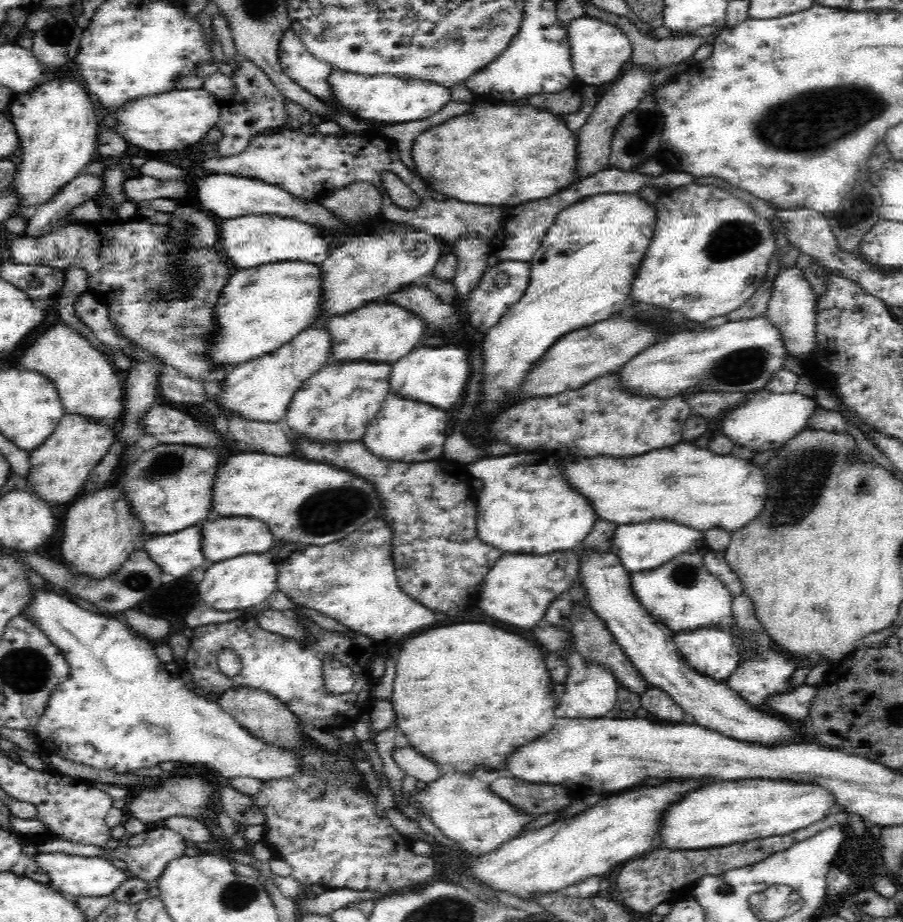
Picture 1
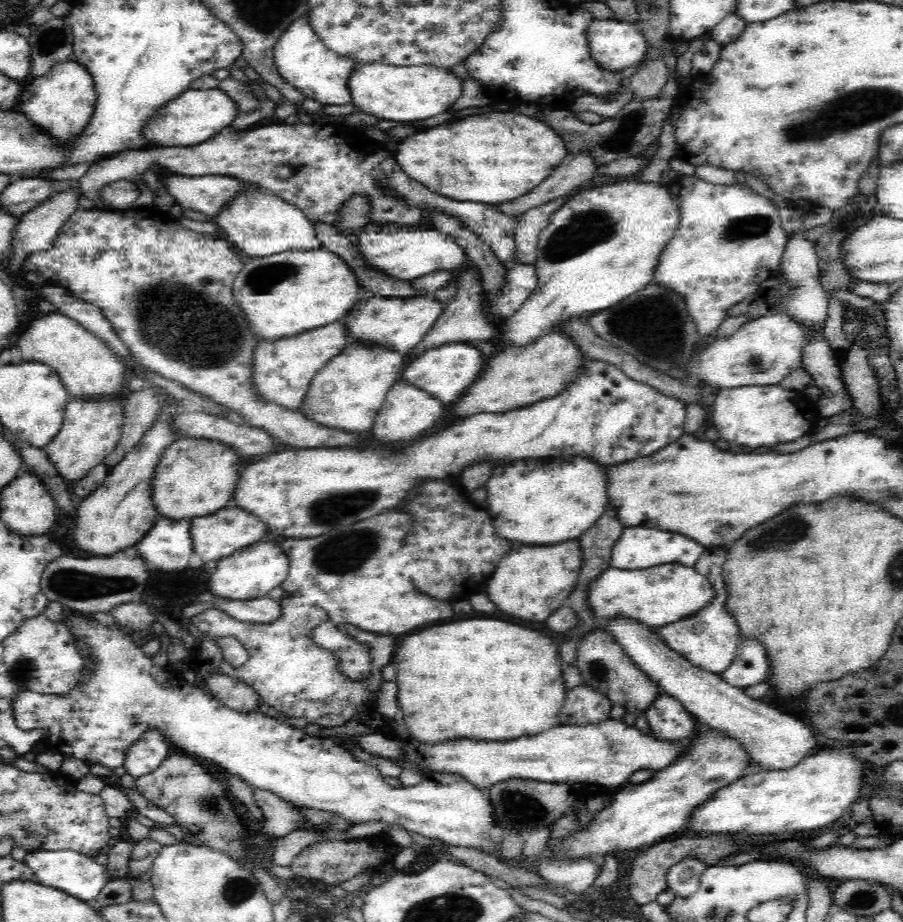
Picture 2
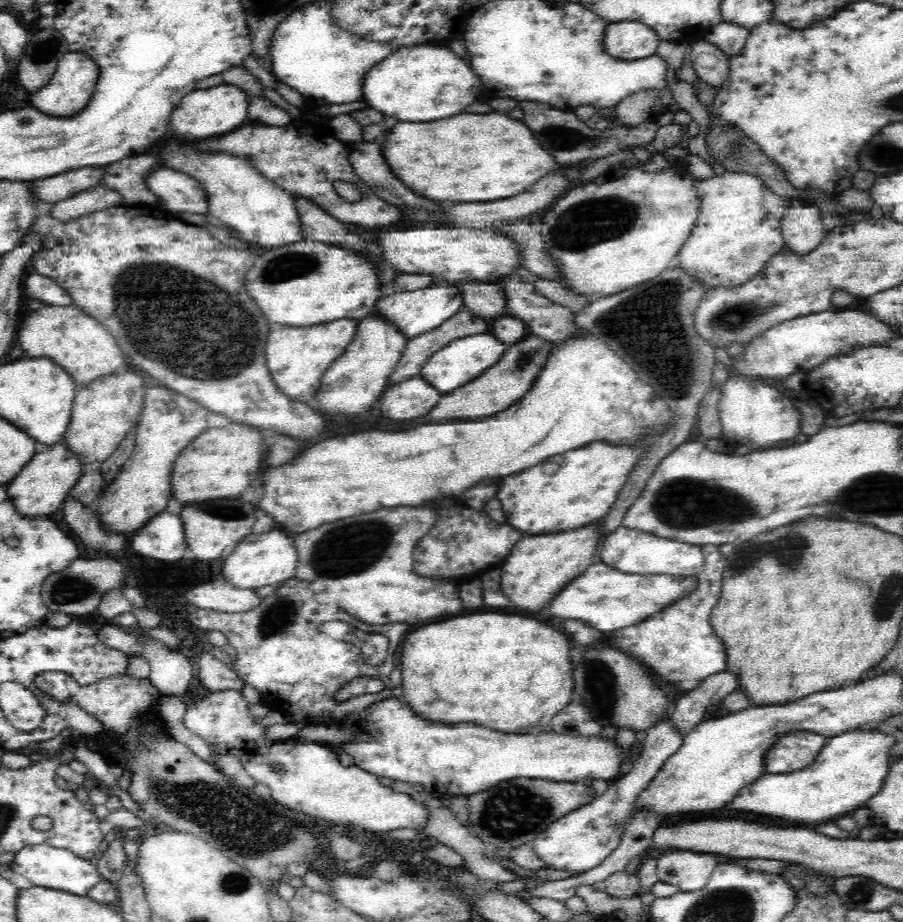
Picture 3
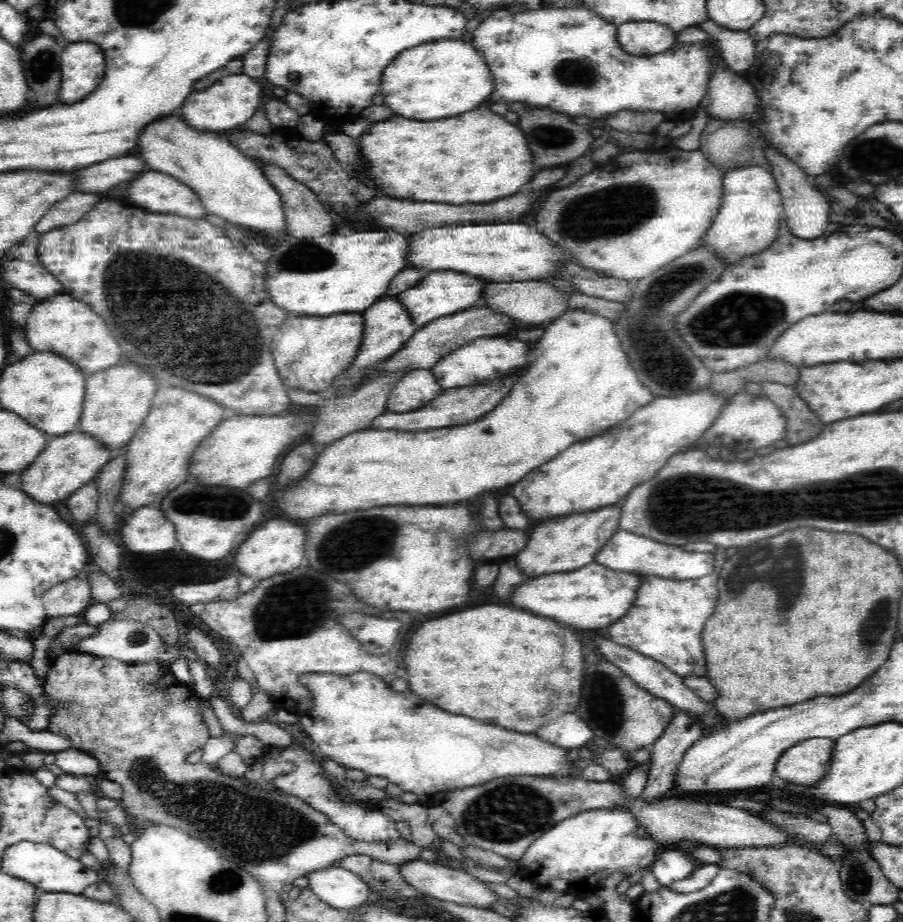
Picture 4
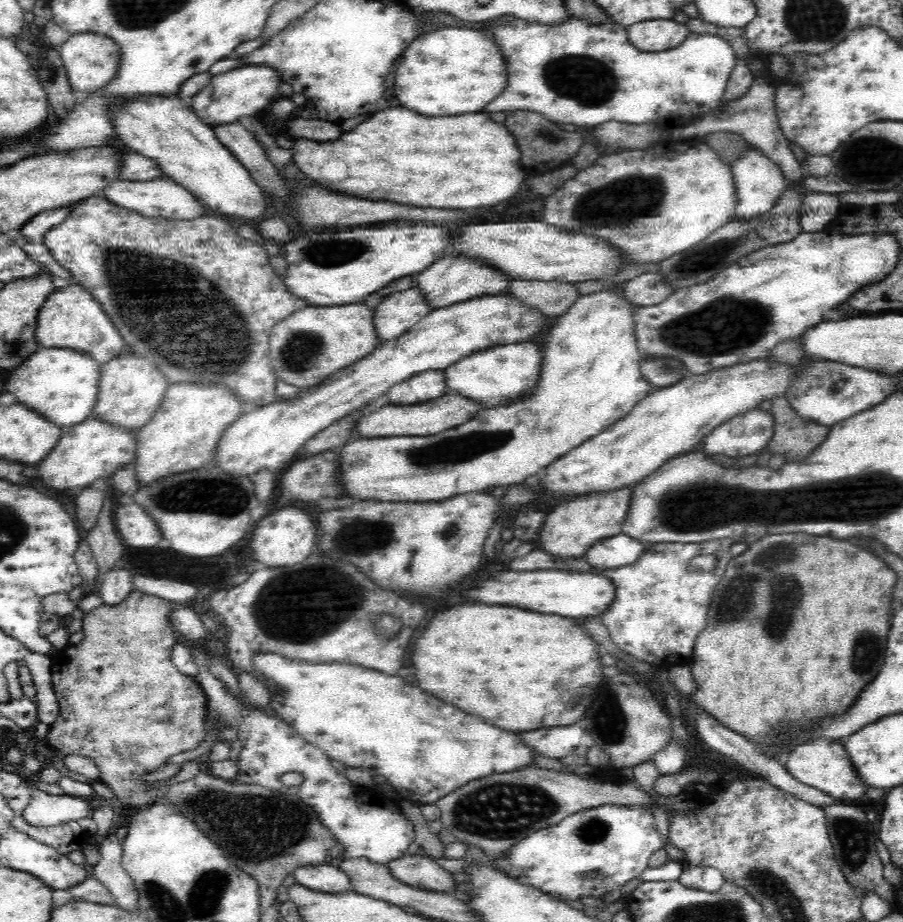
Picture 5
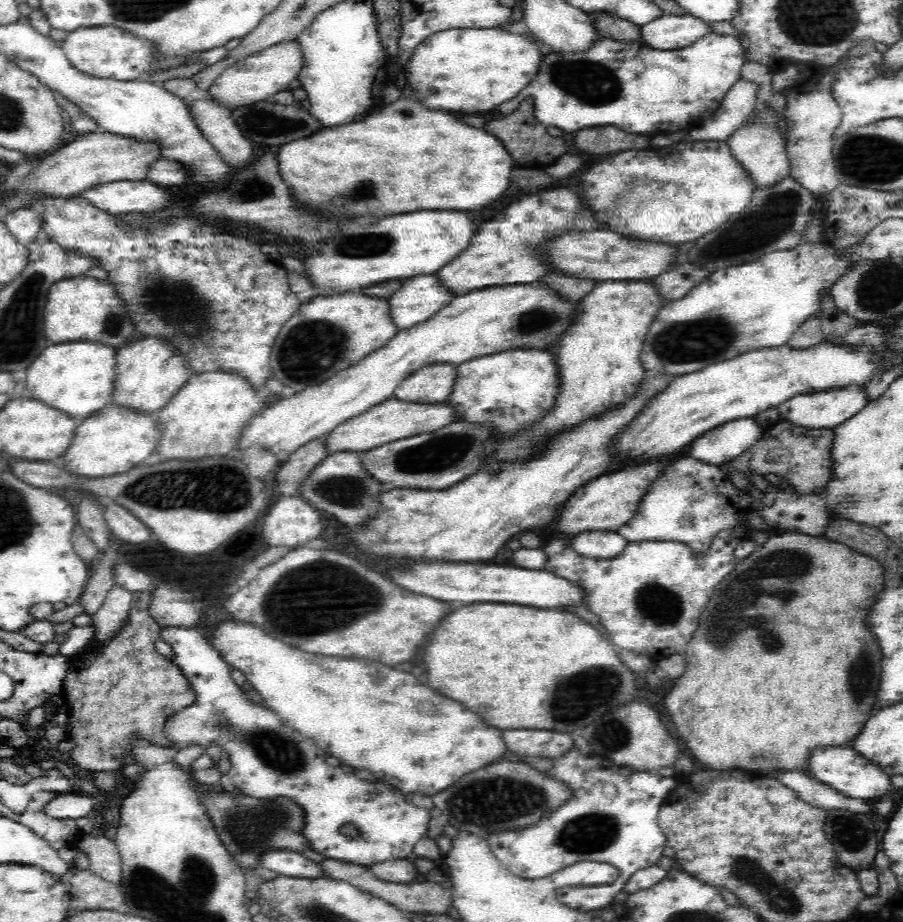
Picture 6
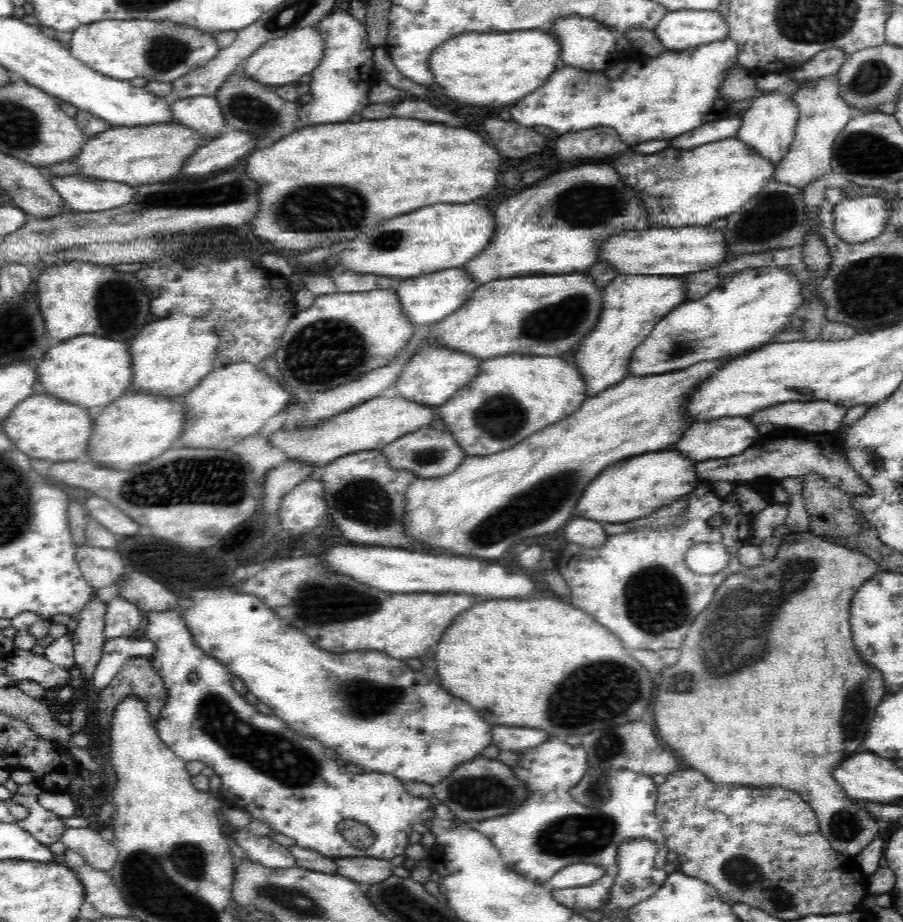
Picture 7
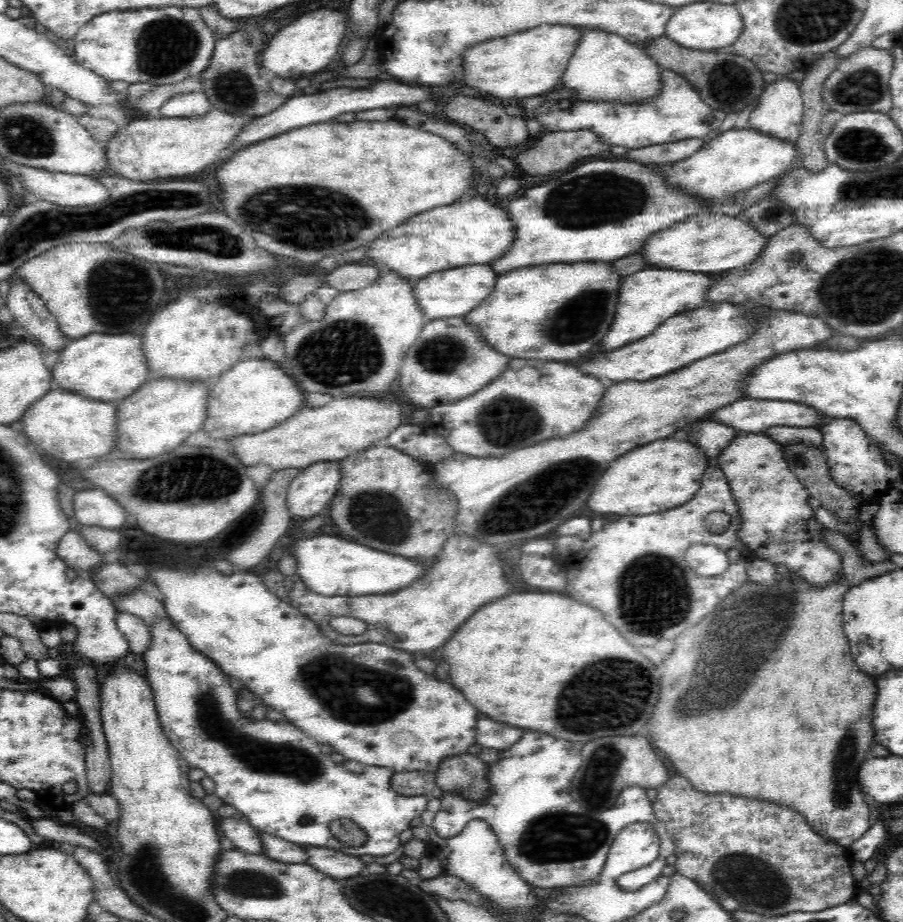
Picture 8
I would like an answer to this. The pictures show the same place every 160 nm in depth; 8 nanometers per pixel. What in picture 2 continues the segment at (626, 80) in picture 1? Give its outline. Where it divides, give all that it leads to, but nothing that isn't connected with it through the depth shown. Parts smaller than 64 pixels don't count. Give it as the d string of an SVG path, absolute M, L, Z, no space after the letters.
M588 151L582 154L568 153L556 170L553 170L554 174L550 174L550 178L546 178L546 182L538 186L538 190L532 190L530 194L526 194L526 198L518 198L518 202L504 202L494 209L517 218L527 210L576 192L582 182L595 175L597 166Z

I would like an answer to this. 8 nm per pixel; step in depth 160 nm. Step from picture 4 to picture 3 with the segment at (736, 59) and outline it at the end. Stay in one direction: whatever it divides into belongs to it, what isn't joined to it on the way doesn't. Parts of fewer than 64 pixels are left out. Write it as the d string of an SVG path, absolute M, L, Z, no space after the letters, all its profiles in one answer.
M722 22L712 26L704 38L707 42L714 44L729 59L742 54L749 34L750 31L747 28L730 22Z

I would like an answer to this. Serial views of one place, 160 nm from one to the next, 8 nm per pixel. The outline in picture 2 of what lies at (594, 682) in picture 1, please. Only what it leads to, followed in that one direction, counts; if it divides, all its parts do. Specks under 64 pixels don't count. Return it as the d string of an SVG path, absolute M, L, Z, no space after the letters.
M578 685L568 690L558 720L562 726L586 726L586 722L606 722L610 719L612 703L606 695L588 685Z

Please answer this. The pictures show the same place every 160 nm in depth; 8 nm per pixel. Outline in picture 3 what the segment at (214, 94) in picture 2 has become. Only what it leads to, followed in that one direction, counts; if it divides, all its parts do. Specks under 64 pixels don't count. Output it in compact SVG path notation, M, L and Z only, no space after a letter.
M222 83L212 88L198 88L190 91L176 106L170 116L170 130L182 138L209 138L229 133L244 124L248 118L248 105L250 96L245 89L234 84Z

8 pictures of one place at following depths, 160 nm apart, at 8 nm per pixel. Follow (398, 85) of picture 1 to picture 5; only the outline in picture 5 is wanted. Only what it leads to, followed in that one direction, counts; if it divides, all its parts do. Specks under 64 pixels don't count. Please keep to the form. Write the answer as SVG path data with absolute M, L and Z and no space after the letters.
M442 27L442 30L431 31L422 35L408 46L404 58L396 70L396 98L402 106L424 114L424 116L458 116L468 112L484 110L488 102L492 102L506 88L506 74L502 74L502 58L498 58L500 48L484 31L467 27Z

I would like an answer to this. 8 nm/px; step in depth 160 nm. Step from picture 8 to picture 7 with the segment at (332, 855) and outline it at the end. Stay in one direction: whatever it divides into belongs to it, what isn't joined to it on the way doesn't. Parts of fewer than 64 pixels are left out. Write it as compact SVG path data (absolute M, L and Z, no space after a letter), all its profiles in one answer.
M370 857L332 858L332 861L336 863L336 874L362 886L382 882L392 875L390 861Z

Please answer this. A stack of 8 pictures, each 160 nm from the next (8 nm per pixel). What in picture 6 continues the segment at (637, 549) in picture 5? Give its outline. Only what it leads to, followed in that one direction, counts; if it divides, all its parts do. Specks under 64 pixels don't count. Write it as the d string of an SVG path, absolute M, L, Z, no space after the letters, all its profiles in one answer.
M593 531L575 535L570 541L572 548L588 558L614 558L622 553L627 540L617 533Z

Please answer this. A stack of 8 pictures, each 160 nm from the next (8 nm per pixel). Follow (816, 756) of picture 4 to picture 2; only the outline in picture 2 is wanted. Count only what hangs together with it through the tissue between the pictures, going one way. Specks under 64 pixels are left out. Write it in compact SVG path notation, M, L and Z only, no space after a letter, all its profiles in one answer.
M618 617L610 619L603 628L608 628L609 632L612 632L615 641L644 674L647 674L664 692L678 700L691 716L696 716L698 722L708 724L717 732L727 734L738 743L742 743L756 769L786 770L796 766L815 751L812 750L816 742L812 730L800 720L796 720L794 714L778 712L762 704L765 702L763 700L748 698L743 689L730 686L730 683L726 683L719 674L690 664L682 655L670 649L670 646L658 637L653 627Z

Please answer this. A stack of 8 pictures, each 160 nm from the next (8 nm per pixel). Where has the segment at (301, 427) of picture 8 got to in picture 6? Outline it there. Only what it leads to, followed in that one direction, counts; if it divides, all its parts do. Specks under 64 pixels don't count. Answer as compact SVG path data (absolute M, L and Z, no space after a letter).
M395 396L370 407L366 412L349 418L346 422L336 426L334 430L324 435L326 454L331 455L338 451L360 453L369 451L384 443L394 442L398 439L408 438L418 434L434 432L444 428L446 424L458 421L456 409L445 403L412 403L404 402Z

